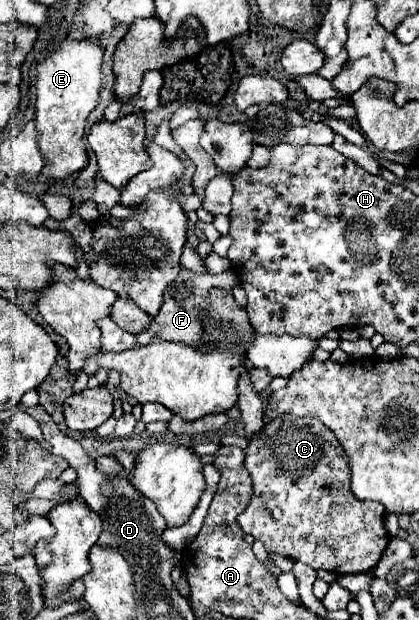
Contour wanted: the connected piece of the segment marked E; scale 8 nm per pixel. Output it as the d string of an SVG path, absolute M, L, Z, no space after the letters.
M71 39L63 41L45 61L37 67L37 145L43 155L43 175L65 179L79 173L87 165L87 151L83 143L85 121L89 113L97 107L99 87L101 87L101 57L99 39Z

